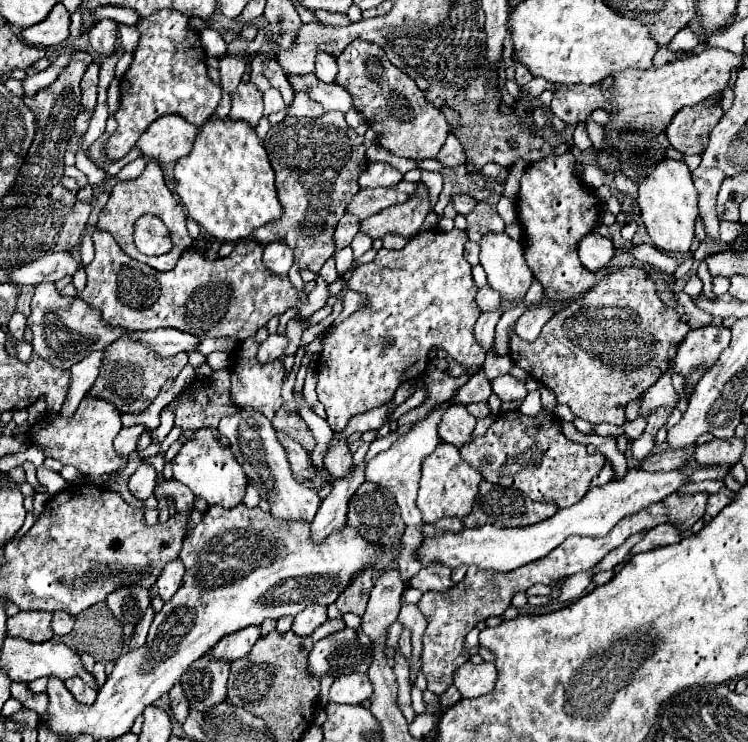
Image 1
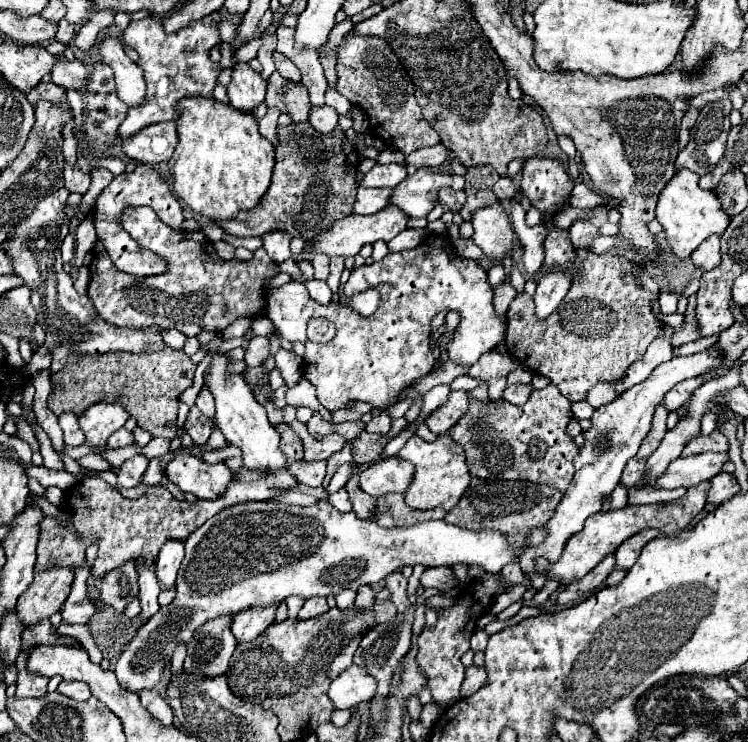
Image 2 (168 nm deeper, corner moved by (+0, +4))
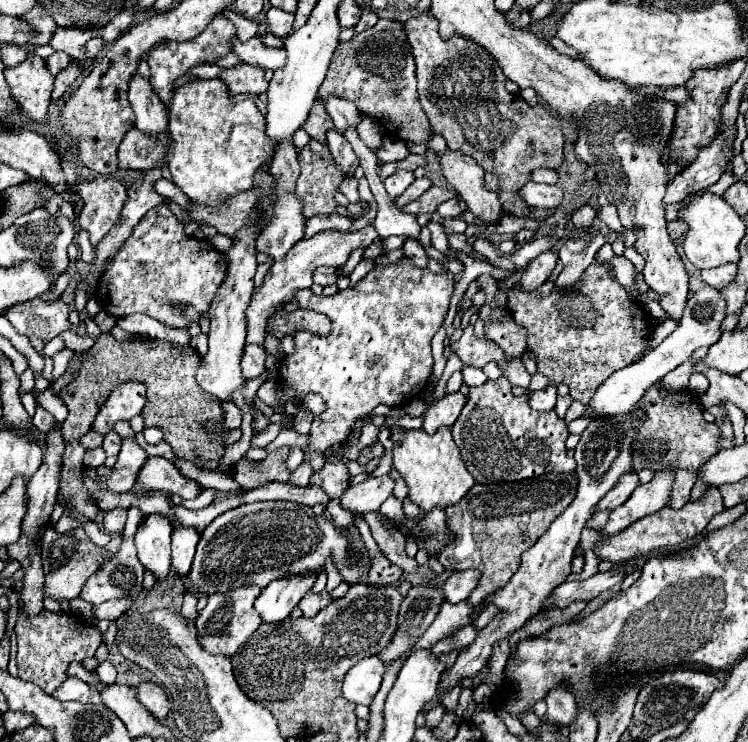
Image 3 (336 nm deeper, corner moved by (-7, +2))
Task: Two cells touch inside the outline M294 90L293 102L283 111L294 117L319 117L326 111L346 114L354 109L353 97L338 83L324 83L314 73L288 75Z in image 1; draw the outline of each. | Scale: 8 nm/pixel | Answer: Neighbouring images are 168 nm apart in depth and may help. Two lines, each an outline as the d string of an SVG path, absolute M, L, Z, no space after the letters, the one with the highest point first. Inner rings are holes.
M314 73L299 76L298 74L288 75L290 85L294 92L305 91L314 101L322 105L326 111L339 111L346 114L354 109L353 97L347 89L342 88L338 83L324 83L317 79Z
M296 91L294 92L293 102L286 109L283 110L286 115L294 117L319 117L325 110L322 105L314 101L308 92Z

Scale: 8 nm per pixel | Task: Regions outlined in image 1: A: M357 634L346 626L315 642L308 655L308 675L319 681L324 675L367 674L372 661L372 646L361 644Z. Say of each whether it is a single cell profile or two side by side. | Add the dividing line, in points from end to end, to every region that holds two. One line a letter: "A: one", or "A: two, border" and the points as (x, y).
A: one

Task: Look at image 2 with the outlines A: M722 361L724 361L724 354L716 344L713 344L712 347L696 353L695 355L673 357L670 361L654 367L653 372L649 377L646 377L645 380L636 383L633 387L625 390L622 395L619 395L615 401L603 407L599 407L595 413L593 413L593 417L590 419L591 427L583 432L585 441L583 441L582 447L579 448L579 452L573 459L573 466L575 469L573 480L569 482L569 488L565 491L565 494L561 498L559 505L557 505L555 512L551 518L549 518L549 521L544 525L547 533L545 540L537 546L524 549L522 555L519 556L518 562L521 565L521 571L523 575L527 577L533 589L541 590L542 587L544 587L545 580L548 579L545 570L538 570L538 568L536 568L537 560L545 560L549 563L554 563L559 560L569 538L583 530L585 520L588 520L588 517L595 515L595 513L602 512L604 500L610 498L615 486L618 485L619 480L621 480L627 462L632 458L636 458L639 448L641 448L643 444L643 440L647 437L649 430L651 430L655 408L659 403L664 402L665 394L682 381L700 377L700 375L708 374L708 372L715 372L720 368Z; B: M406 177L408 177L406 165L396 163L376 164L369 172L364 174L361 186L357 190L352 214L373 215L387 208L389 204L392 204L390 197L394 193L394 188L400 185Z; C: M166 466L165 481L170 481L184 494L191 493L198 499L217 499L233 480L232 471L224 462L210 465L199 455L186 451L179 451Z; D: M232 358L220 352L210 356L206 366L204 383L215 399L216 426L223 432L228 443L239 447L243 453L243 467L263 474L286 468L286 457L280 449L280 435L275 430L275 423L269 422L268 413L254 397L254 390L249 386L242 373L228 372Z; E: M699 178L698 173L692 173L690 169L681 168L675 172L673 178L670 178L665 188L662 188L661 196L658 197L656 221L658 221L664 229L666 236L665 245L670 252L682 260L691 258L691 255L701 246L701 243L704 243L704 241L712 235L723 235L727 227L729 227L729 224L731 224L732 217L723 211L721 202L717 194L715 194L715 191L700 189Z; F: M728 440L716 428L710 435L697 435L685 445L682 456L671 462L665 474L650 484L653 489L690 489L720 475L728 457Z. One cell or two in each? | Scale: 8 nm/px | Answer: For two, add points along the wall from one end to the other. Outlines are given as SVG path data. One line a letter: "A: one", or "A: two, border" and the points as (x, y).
A: one
B: two, border (361, 186), (377, 187), (393, 188)
C: one
D: one
E: one
F: two, border (725, 452), (706, 451), (682, 456)

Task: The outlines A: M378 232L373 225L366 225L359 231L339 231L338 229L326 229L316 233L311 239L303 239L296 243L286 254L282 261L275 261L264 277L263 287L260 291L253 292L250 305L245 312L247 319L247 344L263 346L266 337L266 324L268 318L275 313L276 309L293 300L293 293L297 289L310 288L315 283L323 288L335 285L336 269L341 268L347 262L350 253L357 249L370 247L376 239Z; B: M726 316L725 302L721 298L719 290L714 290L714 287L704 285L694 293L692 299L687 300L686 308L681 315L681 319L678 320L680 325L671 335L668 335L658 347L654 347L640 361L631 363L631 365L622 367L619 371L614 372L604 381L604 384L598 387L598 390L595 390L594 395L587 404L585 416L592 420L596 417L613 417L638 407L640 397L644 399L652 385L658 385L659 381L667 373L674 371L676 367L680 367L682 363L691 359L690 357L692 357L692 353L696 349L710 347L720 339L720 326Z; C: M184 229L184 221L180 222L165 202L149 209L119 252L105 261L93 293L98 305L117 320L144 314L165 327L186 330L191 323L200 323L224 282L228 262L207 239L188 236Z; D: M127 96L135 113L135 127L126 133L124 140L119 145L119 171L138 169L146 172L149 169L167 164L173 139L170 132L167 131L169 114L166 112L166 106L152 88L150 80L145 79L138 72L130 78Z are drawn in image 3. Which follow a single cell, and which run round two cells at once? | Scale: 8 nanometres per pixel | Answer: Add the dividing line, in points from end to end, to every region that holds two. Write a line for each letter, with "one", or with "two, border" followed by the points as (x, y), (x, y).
A: two, border (336, 268), (331, 265), (319, 266), (312, 273), (313, 282)
B: one
C: one
D: two, border (135, 127), (149, 133), (166, 130)

